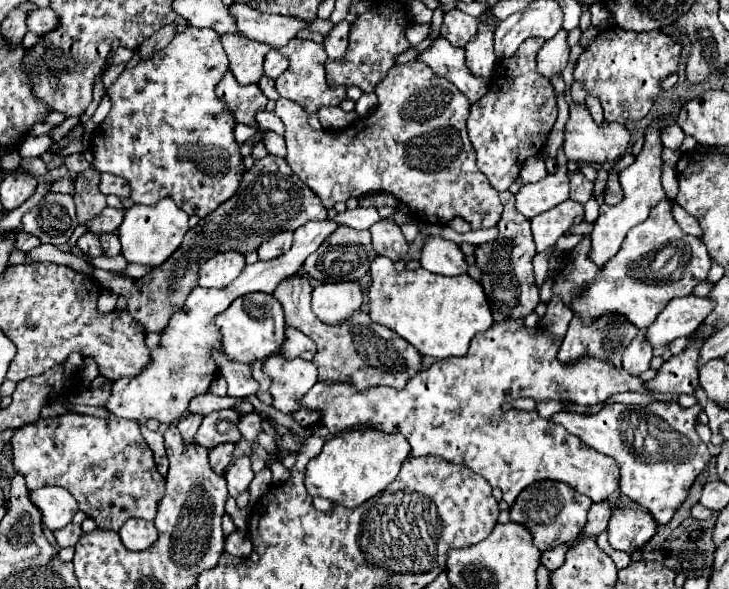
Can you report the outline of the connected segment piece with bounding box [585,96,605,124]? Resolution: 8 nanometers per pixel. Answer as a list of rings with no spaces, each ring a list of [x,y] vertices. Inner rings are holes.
[[[587,96],[585,106],[589,108],[589,112],[591,112],[591,116],[595,118],[597,124],[603,124],[603,122],[605,122],[605,118],[603,118],[603,110],[601,110],[601,104],[599,104],[597,100],[593,100],[593,96]]]

